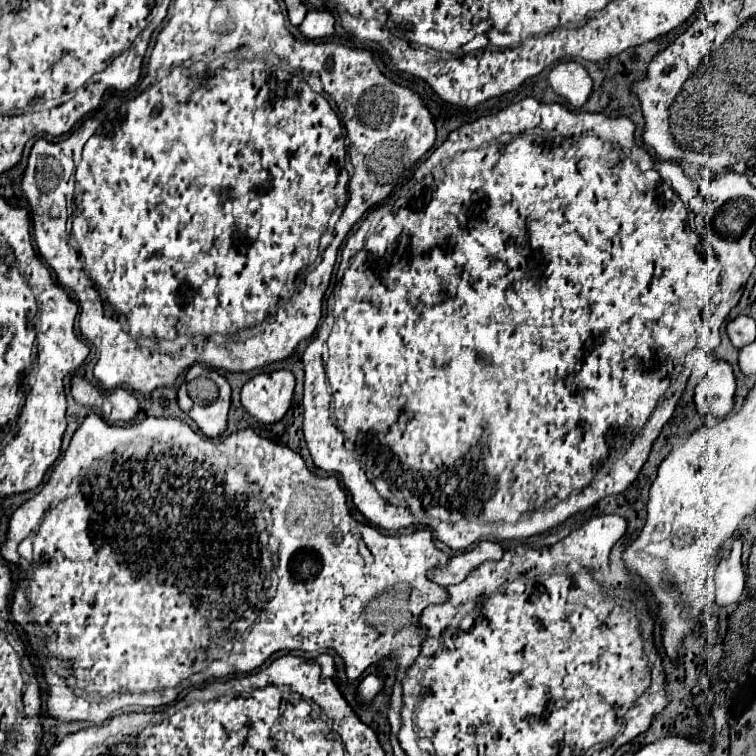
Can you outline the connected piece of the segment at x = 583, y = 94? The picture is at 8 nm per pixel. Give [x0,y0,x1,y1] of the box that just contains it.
[549,62,593,108]

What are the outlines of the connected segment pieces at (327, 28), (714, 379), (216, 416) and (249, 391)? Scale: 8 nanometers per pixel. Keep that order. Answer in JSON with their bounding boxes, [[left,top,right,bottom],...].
[[299,10,333,40],[695,360,737,418],[177,364,231,438],[241,370,295,422]]

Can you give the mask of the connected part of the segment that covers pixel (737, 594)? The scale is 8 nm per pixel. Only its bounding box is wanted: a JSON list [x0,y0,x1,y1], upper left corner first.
[715,542,745,606]

